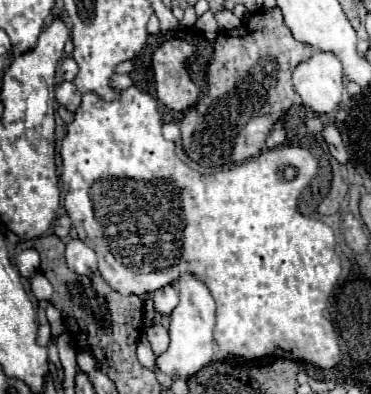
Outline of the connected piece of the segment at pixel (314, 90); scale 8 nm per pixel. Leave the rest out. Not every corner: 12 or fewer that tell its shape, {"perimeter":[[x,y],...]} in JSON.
{"perimeter":[[317,51],[293,71],[303,107],[335,111],[345,89],[339,59]]}

